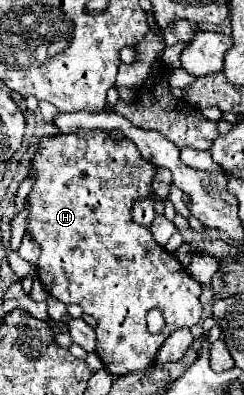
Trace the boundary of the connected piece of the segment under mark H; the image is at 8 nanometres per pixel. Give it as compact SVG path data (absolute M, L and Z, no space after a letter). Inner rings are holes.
M76 132L76 134L56 134L56 136L50 136L50 138L42 138L40 140L40 148L36 150L34 158L32 158L32 178L34 178L34 184L32 184L32 190L28 194L28 202L30 202L30 212L28 212L28 220L26 220L26 234L40 246L40 262L38 262L38 278L40 282L44 284L44 288L58 300L62 300L64 304L78 304L84 314L90 314L96 318L96 354L98 358L102 360L104 368L112 374L112 376L124 376L128 372L134 372L134 370L146 370L150 368L150 364L154 362L156 358L156 352L158 348L162 346L162 342L178 328L192 328L194 324L200 322L200 314L202 314L202 304L200 304L200 284L186 272L186 268L170 254L166 252L162 246L158 246L150 234L148 228L140 226L134 222L132 218L132 208L136 204L136 200L146 200L146 182L152 184L154 180L154 174L156 174L156 166L152 162L144 162L144 158L138 154L138 148L136 145L128 140L122 139L110 140L110 136L106 132ZM152 308L158 308L166 320L166 328L158 334L150 334L148 332L148 326L146 326L146 314L152 310Z

